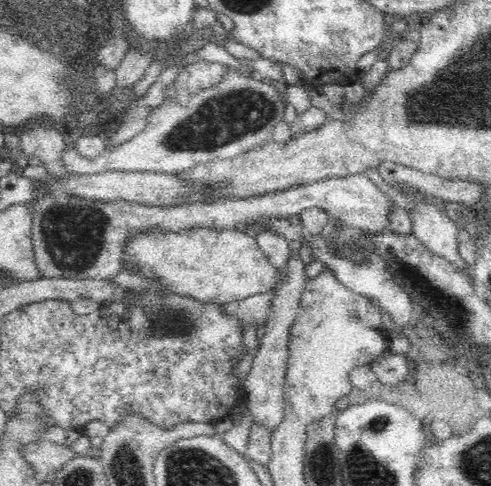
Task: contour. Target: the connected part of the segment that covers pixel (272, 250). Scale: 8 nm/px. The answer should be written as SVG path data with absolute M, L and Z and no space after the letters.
M266 228L258 229L254 233L258 245L262 248L268 260L279 270L278 283L280 283L283 280L284 271L288 267L290 257L288 240L282 234Z

